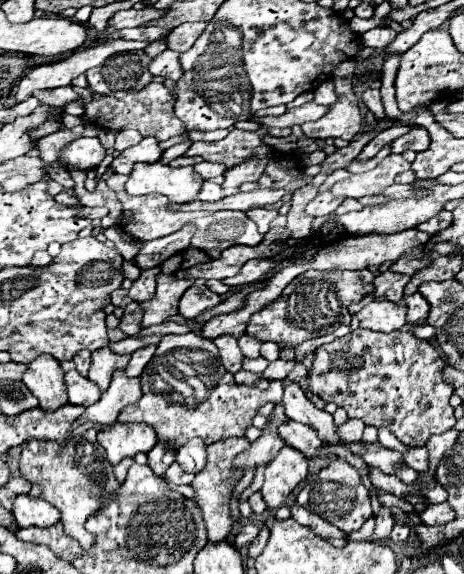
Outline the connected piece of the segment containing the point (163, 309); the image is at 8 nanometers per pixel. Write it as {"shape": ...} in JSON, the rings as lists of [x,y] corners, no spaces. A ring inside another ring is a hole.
{"shape":[[[175,254],[161,264],[161,272],[157,276],[157,292],[155,298],[141,304],[145,308],[141,326],[153,326],[165,322],[165,318],[177,314],[177,304],[183,292],[193,284],[193,280],[177,280],[175,274],[181,270],[183,254]]]}

